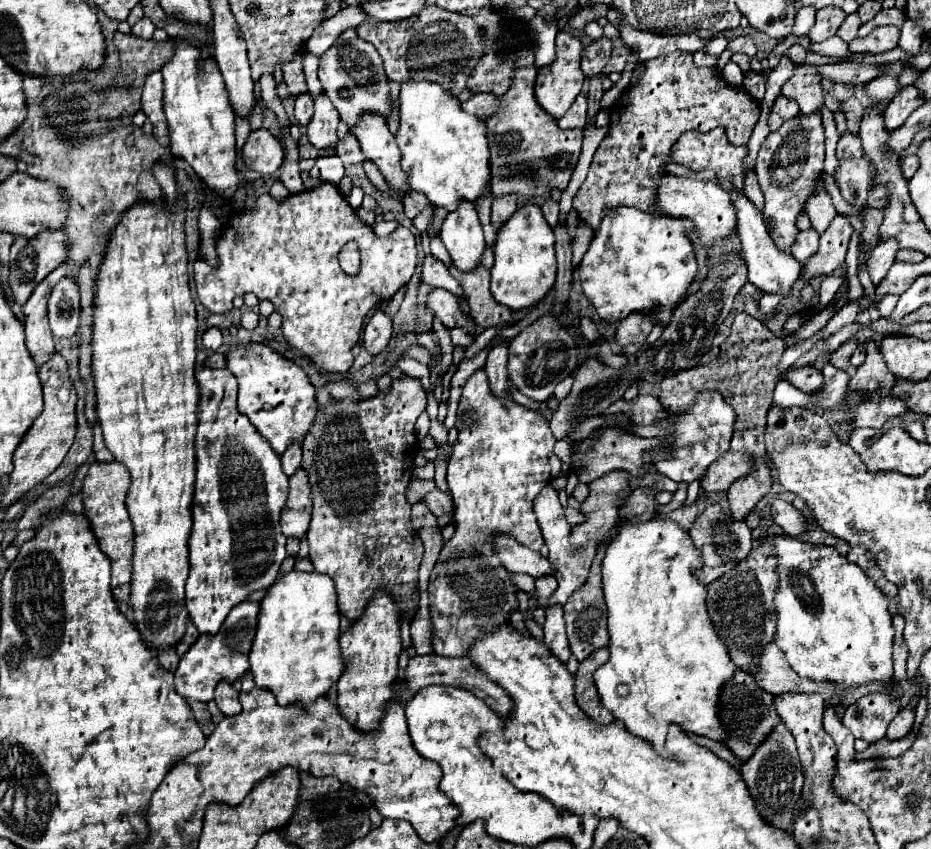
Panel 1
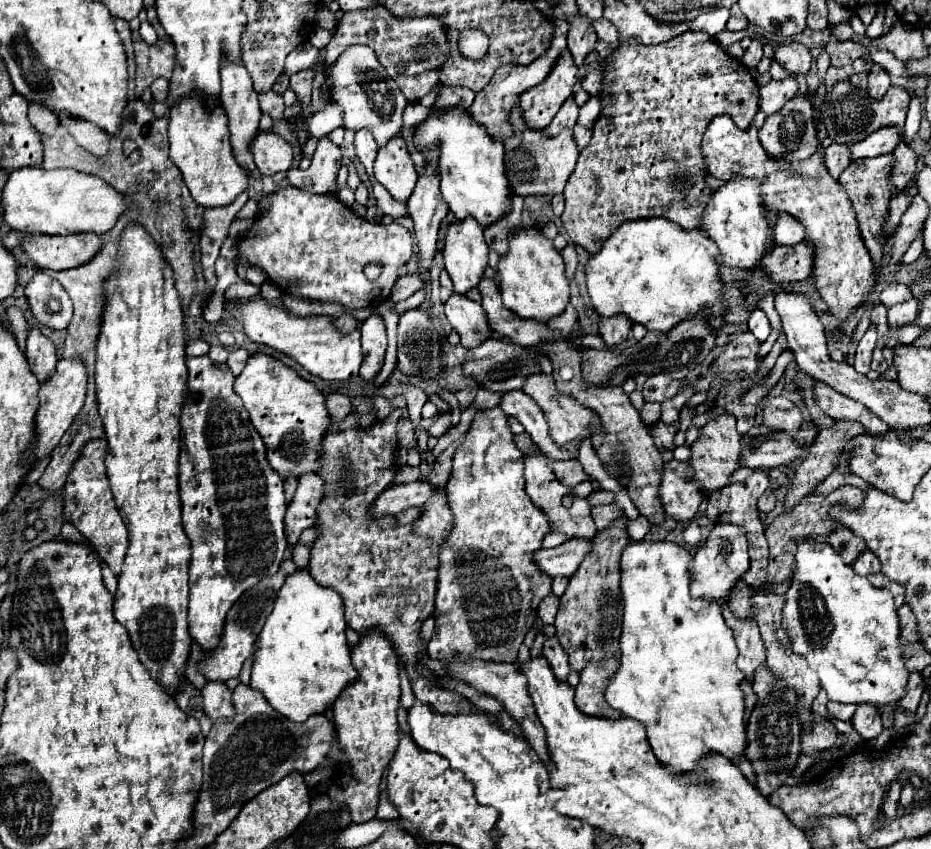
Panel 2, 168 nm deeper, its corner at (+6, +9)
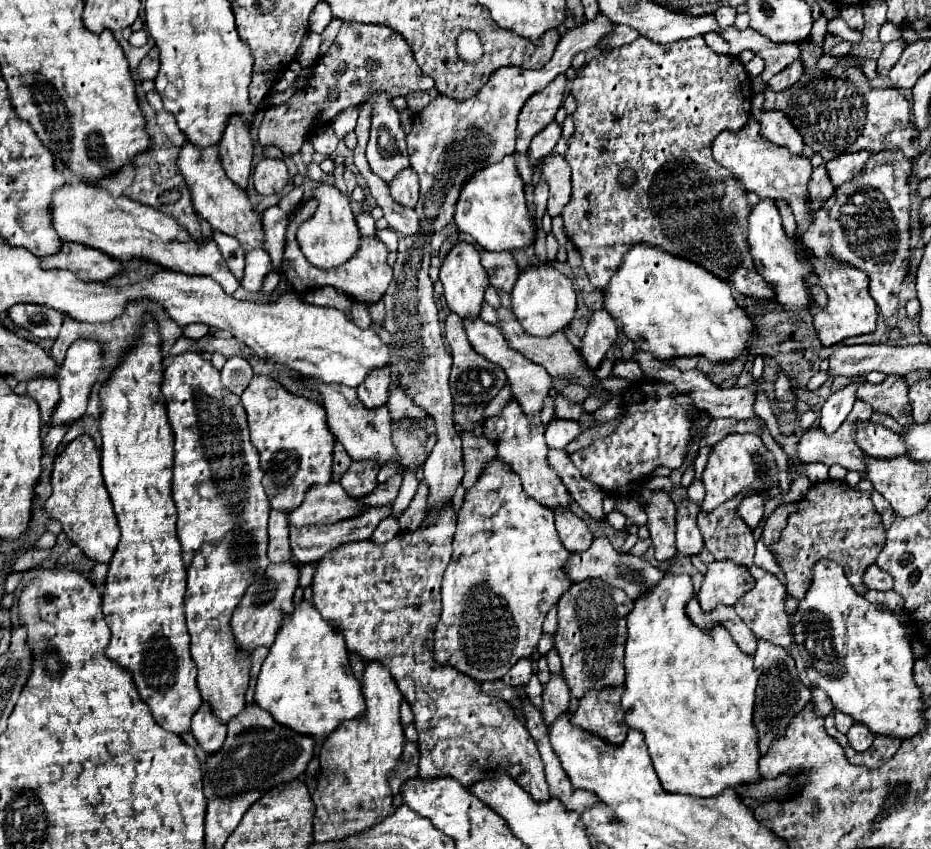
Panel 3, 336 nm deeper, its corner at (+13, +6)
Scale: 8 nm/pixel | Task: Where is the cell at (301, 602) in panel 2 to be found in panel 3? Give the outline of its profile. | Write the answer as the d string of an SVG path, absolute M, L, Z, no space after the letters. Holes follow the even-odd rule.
M303 600L291 616L285 616L283 628L261 666L255 702L267 710L275 722L303 736L311 736L315 742L323 742L345 720L365 714L361 684L351 672L343 638L323 624L313 604Z

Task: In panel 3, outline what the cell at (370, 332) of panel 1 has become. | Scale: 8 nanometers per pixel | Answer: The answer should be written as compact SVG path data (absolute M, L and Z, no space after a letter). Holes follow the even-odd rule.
M381 368L371 372L371 376L357 388L357 396L365 408L373 410L387 402L387 390L389 390L389 370Z

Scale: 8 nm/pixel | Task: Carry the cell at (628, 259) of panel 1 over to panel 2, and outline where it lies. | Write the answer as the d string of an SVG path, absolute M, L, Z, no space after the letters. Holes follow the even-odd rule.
M666 217L622 221L622 223L618 225L618 229L602 243L600 251L598 251L598 253L592 253L590 259L588 259L588 265L586 265L586 287L588 287L590 301L592 301L592 305L594 305L594 309L598 311L600 317L612 317L612 315L624 313L624 315L628 315L634 323L644 325L648 331L664 331L664 333L666 333L666 329L672 329L678 321L682 321L682 319L686 319L686 317L692 317L702 305L710 305L710 307L712 307L710 325L718 329L720 323L722 323L722 317L724 317L724 305L720 303L720 299L722 299L722 285L720 285L720 277L718 277L718 261L716 261L716 255L718 255L718 249L714 249L714 241L710 241L710 237L706 237L700 229L682 229L678 223L674 223L674 221L666 219Z

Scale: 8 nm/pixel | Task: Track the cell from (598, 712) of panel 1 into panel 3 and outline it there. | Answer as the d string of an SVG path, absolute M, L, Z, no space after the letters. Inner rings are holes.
M623 686L587 692L587 696L579 700L579 708L571 716L571 724L601 740L607 740L613 746L623 744L629 726L625 724L623 710L619 708L621 696Z

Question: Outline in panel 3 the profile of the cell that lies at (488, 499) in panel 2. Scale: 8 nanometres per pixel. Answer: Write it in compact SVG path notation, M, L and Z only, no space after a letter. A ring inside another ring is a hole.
M497 460L487 464L477 484L467 490L457 516L453 556L441 584L443 612L435 630L435 660L479 682L487 682L503 678L517 660L533 656L547 612L573 584L563 572L569 556L555 530L553 512L523 492L521 480L509 468L503 468Z

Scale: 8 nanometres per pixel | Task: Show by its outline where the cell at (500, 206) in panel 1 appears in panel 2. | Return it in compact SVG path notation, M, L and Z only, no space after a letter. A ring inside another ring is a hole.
M514 195L514 197L510 197L510 201L512 201L510 213L500 217L498 221L494 221L492 225L488 225L484 229L484 239L486 239L488 247L492 247L498 253L506 251L506 233L514 225L522 225L522 197Z

